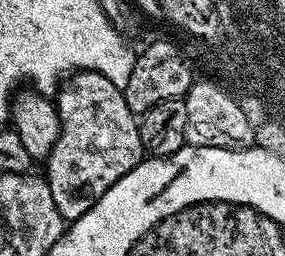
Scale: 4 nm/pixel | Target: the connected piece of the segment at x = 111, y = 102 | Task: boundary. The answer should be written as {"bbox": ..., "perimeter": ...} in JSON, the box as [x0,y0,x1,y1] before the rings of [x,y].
{"bbox":[43,72,141,222],"perimeter":[[[98,72],[72,73],[60,85],[55,107],[61,129],[49,159],[44,161],[43,175],[61,219],[72,222],[87,214],[119,178],[141,163],[141,124],[127,106],[124,91]]]}

